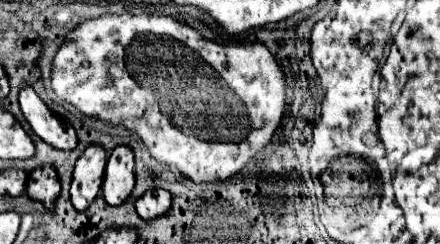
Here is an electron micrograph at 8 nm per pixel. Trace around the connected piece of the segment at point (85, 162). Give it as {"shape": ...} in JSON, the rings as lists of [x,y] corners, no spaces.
{"shape":[[[90,145],[74,167],[74,179],[70,189],[70,201],[76,211],[86,211],[100,195],[102,177],[106,167],[106,153],[98,145]]]}

